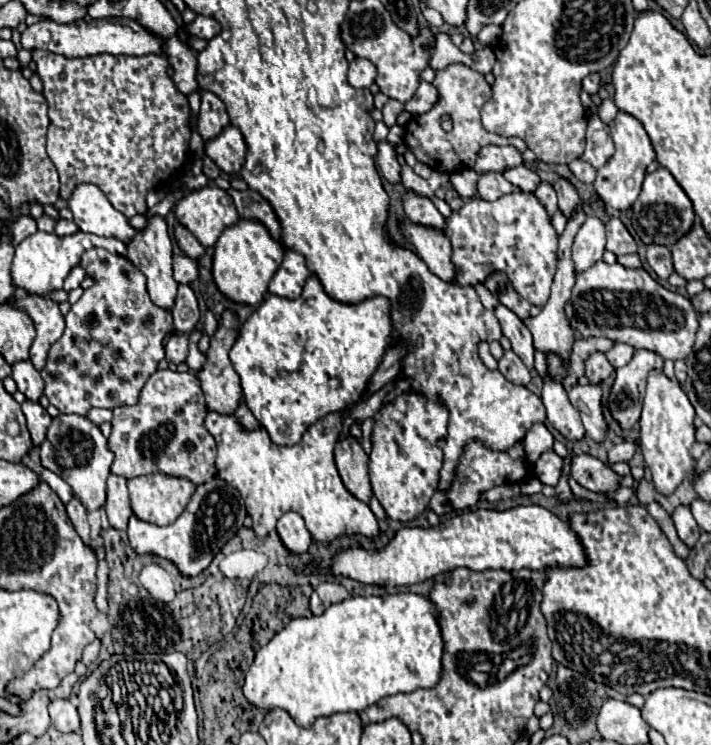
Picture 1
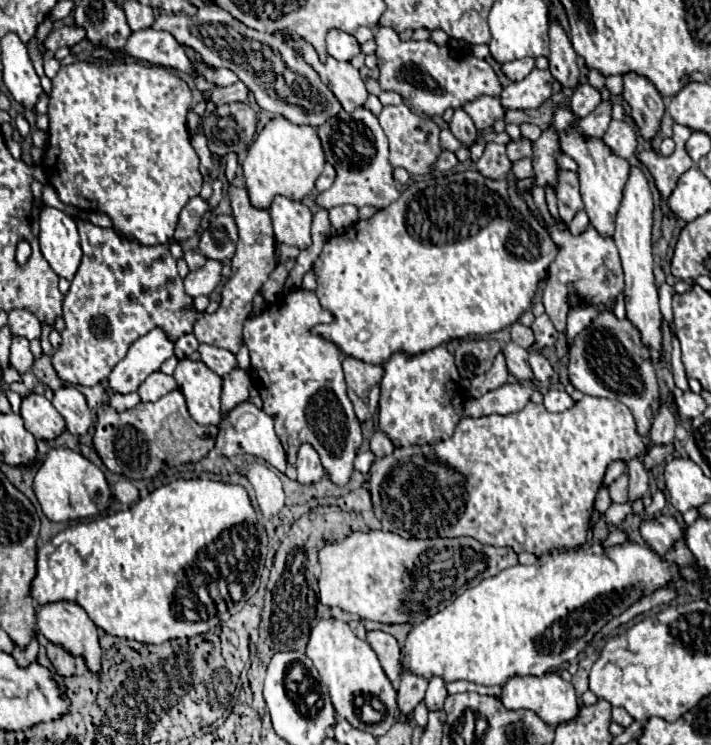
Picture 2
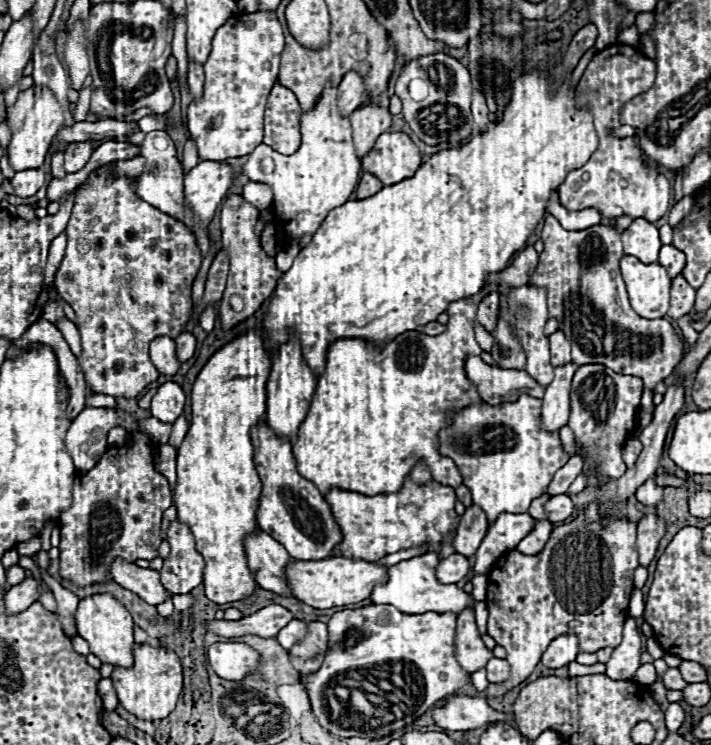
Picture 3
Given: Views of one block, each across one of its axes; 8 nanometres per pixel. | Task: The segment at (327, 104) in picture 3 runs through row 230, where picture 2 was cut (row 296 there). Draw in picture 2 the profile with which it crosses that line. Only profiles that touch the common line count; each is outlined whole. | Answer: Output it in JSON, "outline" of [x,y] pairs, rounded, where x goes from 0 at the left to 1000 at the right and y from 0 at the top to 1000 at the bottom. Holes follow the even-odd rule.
{"outline":[[[422,387],[422,389],[411,389],[399,395],[391,405],[380,408],[363,424],[352,427],[343,435],[343,459],[352,470],[352,483],[354,483],[352,505],[371,540],[368,550],[385,561],[388,583],[402,604],[405,623],[411,626],[416,623],[416,609],[419,609],[422,596],[433,593],[447,607],[450,620],[459,628],[464,644],[473,652],[487,652],[498,634],[501,607],[509,599],[509,577],[498,556],[495,540],[487,532],[487,513],[484,513],[484,499],[481,499],[478,470],[464,456],[436,448],[439,438],[456,435],[456,432],[467,432],[467,421],[461,416],[453,416],[442,392],[430,392]]]}

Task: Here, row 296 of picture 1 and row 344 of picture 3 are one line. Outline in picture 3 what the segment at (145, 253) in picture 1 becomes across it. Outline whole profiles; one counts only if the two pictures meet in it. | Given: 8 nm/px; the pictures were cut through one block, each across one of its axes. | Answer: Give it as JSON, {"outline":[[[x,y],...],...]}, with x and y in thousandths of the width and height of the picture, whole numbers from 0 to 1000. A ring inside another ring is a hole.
{"outline":[[[219,454],[211,459],[211,481],[225,502],[245,505],[253,497],[253,483],[248,481],[248,462],[242,454]]]}

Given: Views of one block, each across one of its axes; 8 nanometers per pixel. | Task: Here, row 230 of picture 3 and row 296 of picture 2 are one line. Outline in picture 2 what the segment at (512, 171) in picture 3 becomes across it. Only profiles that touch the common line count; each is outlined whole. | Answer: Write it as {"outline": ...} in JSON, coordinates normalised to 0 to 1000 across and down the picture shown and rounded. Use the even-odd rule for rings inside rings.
{"outline":[[[669,228],[627,231],[627,234],[613,231],[613,236],[605,234],[596,239],[599,242],[577,244],[565,255],[565,260],[557,271],[532,282],[523,293],[504,295],[506,306],[492,306],[484,314],[464,317],[459,322],[447,349],[439,354],[439,362],[444,368],[444,379],[447,379],[444,397],[450,403],[450,411],[470,421],[470,430],[464,435],[447,435],[436,446],[470,459],[487,478],[504,481],[515,489],[537,491],[557,472],[571,472],[574,478],[582,478],[582,475],[594,475],[599,470],[608,470],[619,462],[627,462],[633,456],[669,451],[669,448],[684,451],[684,448],[692,448],[692,446],[712,440],[714,435],[723,435],[745,413],[748,400],[754,395],[754,387],[757,387],[759,376],[768,370],[771,354],[782,344],[782,330],[779,330],[771,309],[759,301],[754,285],[740,274],[740,268],[723,255],[723,250],[714,242],[689,242],[689,239],[681,239]]]}

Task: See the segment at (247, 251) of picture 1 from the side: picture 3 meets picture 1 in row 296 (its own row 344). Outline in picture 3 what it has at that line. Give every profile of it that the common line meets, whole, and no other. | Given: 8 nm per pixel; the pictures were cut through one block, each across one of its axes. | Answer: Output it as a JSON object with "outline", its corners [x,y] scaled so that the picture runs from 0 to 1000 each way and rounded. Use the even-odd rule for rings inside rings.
{"outline":[[[349,443],[312,464],[273,513],[270,564],[250,601],[250,644],[242,668],[250,698],[267,709],[276,738],[290,752],[290,800],[304,811],[346,805],[363,787],[343,738],[346,719],[363,711],[360,687],[368,663],[352,577],[374,561],[374,510],[380,494],[380,475],[360,443]]]}

